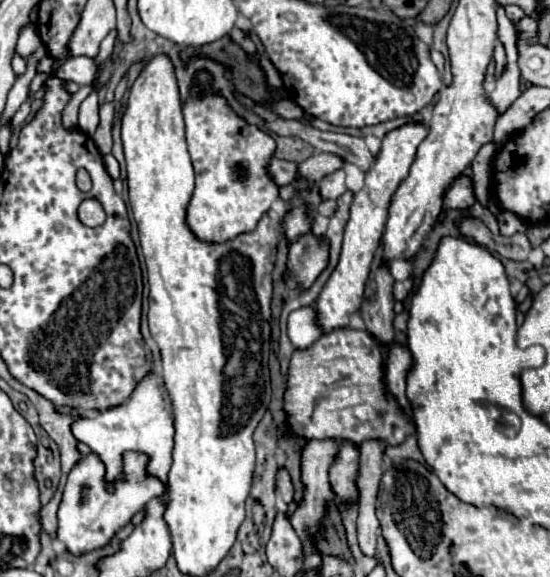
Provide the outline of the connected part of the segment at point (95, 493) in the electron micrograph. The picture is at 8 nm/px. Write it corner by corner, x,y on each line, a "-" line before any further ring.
129,451
123,455
123,479
115,481
115,489
107,491
107,479
105,479
105,465
97,455
87,453
77,461
77,467
67,477
63,499
57,511
59,527
57,527
57,539
65,543
67,551
71,555
85,555
89,551
105,547
119,529
123,529
131,517
137,511
143,511
147,503
155,497
161,497
165,493
165,485
155,475
147,473
149,457
145,453

